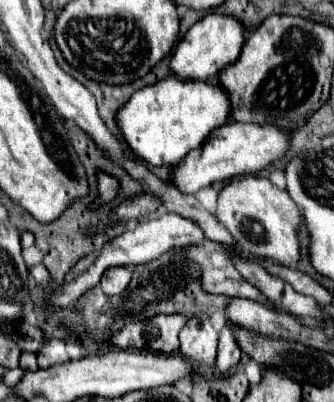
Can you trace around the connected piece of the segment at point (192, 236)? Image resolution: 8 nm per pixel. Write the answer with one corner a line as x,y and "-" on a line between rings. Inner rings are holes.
163,212
159,218
155,220
147,220
147,222
139,222
135,228
115,236
111,242
107,242
101,250
95,250
91,252
89,256
85,256
81,262
77,262
71,270
71,274
67,276
65,284
61,286
61,290
57,292
55,298
51,298
51,308
49,312
53,310
61,310
61,308
67,308
69,304
75,304
81,294
89,288
93,288
99,280
101,280
101,274
111,268
111,266
135,266
135,264
145,264
165,252
169,252
171,248
181,248
181,246
189,246
189,244
201,244
203,242
203,230
199,224
195,224
195,220
191,218
185,218
185,216
179,216
179,214
173,214
173,212

